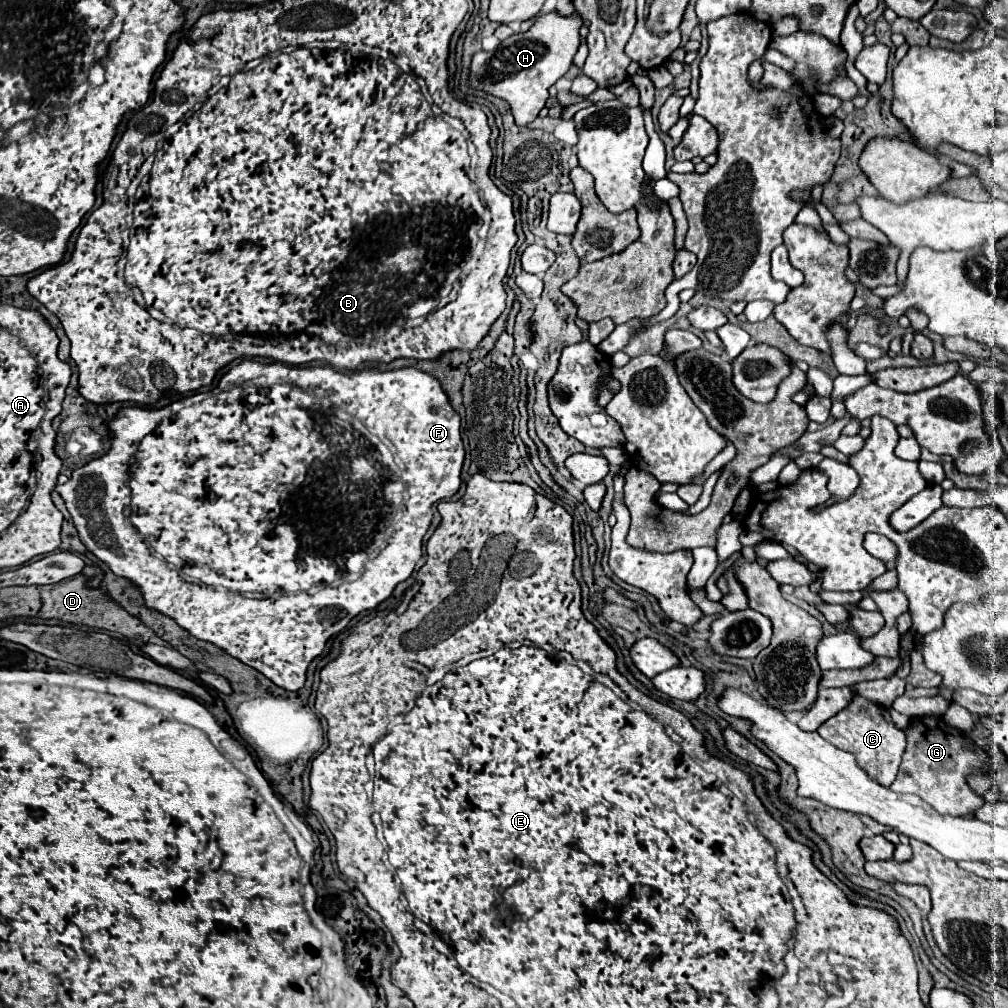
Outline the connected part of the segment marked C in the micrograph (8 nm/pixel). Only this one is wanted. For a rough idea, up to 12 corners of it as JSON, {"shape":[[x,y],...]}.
{"shape":[[852,704],[818,728],[888,788],[906,746],[878,704]]}

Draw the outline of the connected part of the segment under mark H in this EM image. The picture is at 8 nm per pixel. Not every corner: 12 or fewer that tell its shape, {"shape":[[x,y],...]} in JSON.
{"shape":[[556,10],[474,54],[470,88],[504,98],[516,124],[572,66],[582,16]]}

